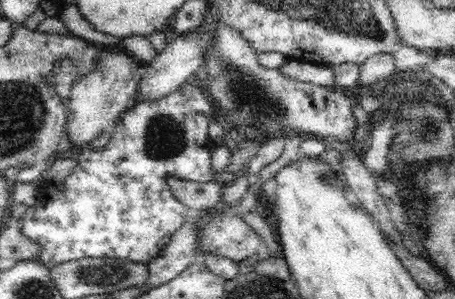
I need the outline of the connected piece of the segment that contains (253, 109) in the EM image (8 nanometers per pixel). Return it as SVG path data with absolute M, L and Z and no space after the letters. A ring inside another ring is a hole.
M221 21L211 35L211 50L207 51L206 70L210 74L208 92L228 114L232 124L246 124L270 132L274 136L290 137L312 134L321 141L353 140L356 119L344 92L324 88L319 84L296 80L277 68L258 64L254 47L242 35ZM328 136L328 139L326 139Z

